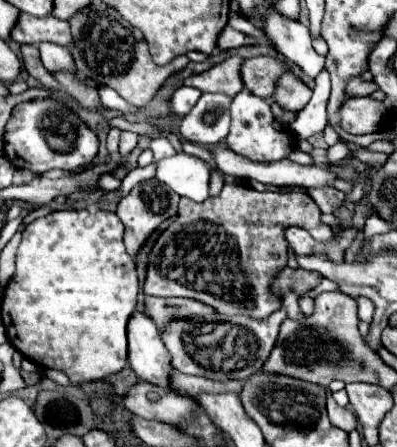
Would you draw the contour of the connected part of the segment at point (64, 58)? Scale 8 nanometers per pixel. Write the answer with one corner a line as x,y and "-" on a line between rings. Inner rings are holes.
41,43
41,61
47,71
57,73
57,71
73,71
75,73
75,61
69,53
69,49
55,45
55,43

